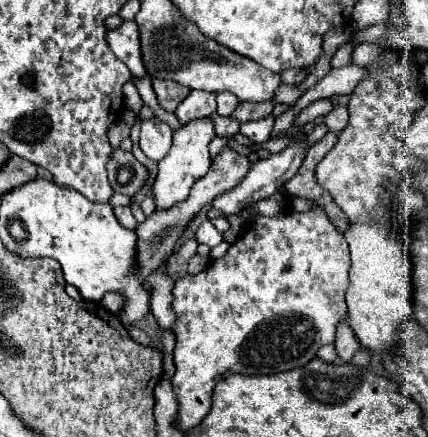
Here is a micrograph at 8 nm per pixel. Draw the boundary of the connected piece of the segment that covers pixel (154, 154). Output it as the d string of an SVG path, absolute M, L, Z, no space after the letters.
M147 105L141 107L139 117L141 119L147 119L147 121L141 121L141 141L139 141L141 151L149 159L153 159L153 161L163 159L169 153L173 129L167 123L159 121L157 117L153 117L153 111Z

